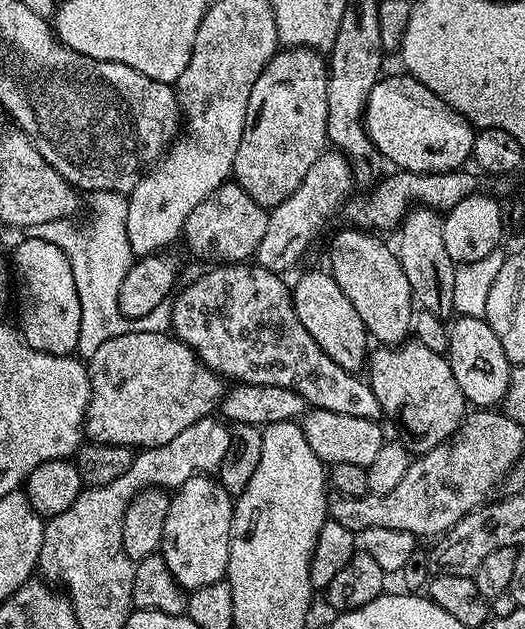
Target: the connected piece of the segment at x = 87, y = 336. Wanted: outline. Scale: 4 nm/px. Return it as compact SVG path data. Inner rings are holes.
M97 192L91 197L92 217L85 228L72 224L71 219L42 222L42 226L30 226L26 230L27 238L42 238L42 242L54 242L58 250L70 258L70 266L74 270L74 284L78 290L78 300L82 306L82 326L76 352L81 357L90 358L102 342L110 342L110 338L118 338L127 332L168 332L172 327L172 313L168 310L157 310L152 313L150 323L147 319L130 321L122 314L118 306L118 289L122 286L122 278L130 270L134 262L130 250L130 238L126 238L127 199L118 192Z

